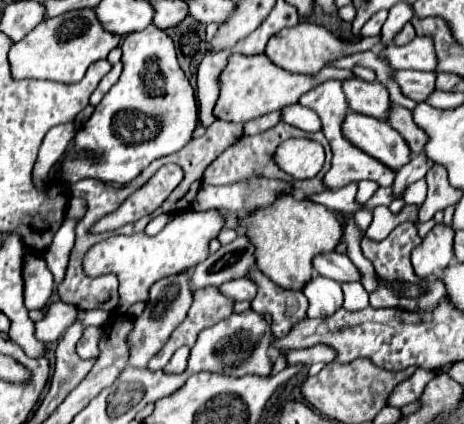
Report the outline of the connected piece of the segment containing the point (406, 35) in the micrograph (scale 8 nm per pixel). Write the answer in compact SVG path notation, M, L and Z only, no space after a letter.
M408 22L408 24L404 24L404 28L394 36L394 44L398 44L398 46L408 44L414 36L416 36L416 34L414 34L414 26Z

